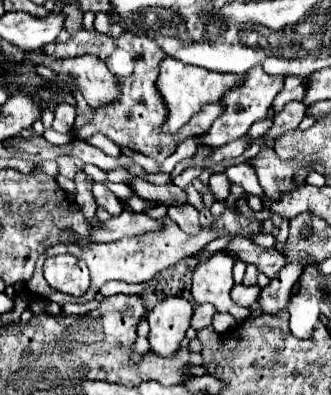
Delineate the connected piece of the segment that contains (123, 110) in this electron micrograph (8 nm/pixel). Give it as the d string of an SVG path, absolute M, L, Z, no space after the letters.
M81 28L71 40L59 44L47 44L43 48L43 54L55 58L55 60L63 60L63 58L75 58L75 56L83 56L83 54L91 54L101 58L109 68L117 70L117 80L121 86L121 96L119 100L105 104L97 110L93 110L85 98L81 94L75 96L77 100L77 122L75 122L75 138L87 138L91 136L91 132L101 132L107 138L111 138L113 142L127 146L135 152L141 152L149 158L153 158L157 162L157 166L161 166L165 162L165 158L169 158L175 148L187 140L187 138L195 138L195 136L203 136L205 130L209 130L209 126L213 124L213 120L221 114L223 110L223 102L213 102L213 104L205 104L201 108L201 112L197 112L189 124L185 124L177 134L165 134L161 130L161 122L165 122L165 102L161 102L161 94L157 94L157 86L155 80L159 76L159 64L161 60L167 56L161 46L157 46L155 40L147 38L147 36L135 36L129 32L123 32L119 38L111 38L99 32L87 32L85 28Z

